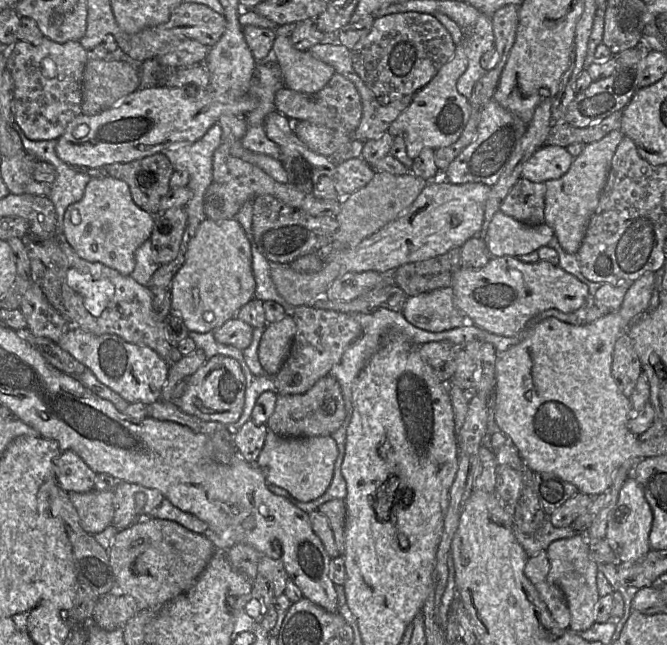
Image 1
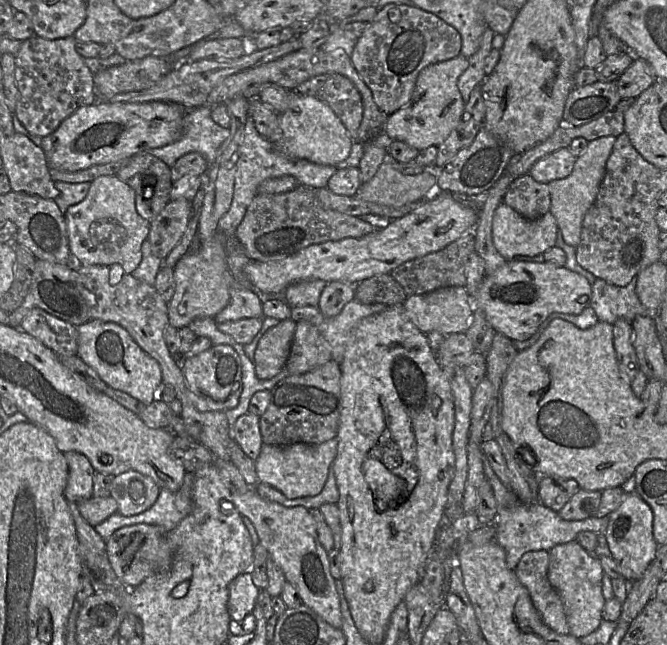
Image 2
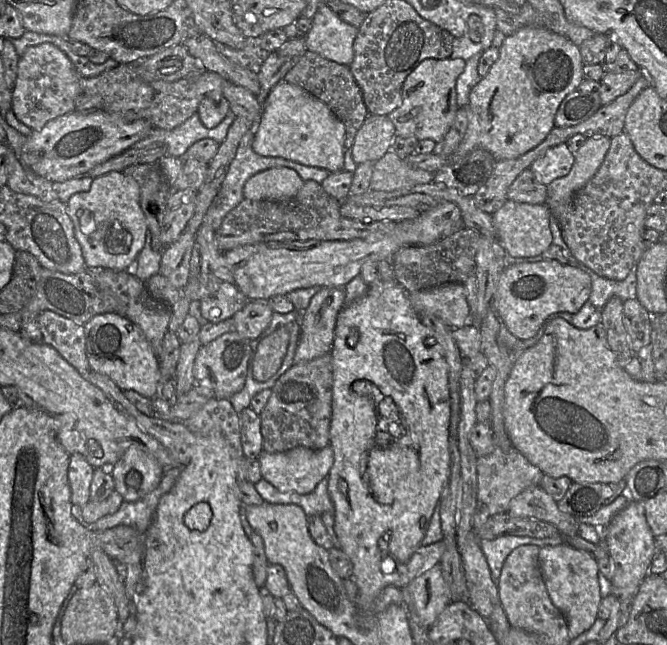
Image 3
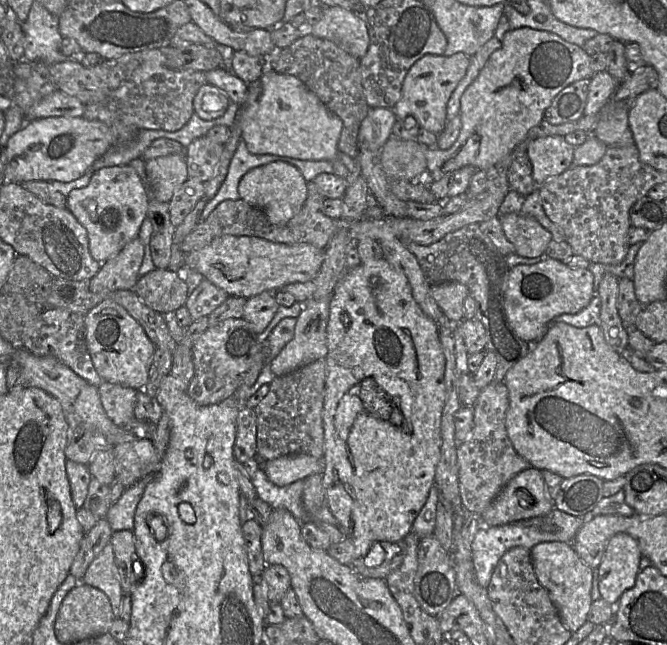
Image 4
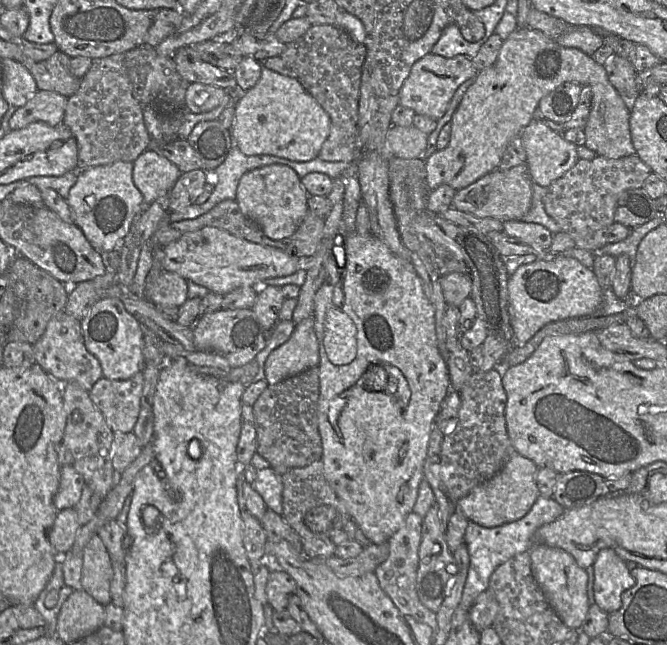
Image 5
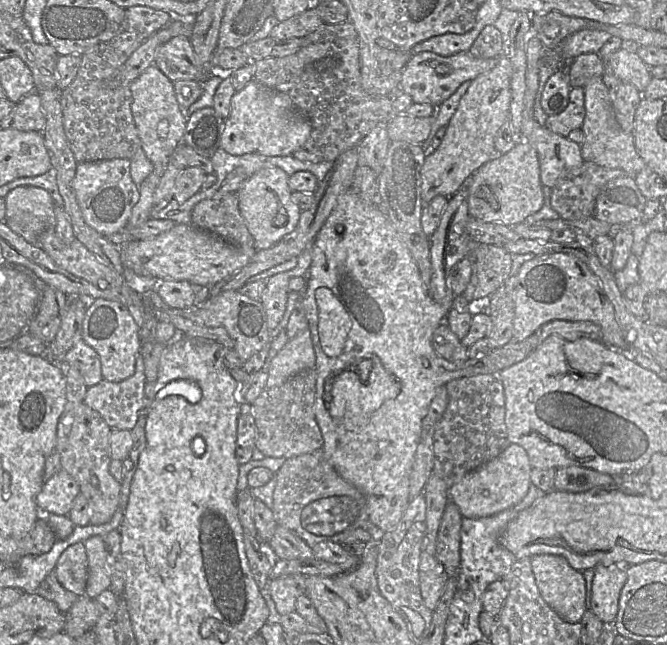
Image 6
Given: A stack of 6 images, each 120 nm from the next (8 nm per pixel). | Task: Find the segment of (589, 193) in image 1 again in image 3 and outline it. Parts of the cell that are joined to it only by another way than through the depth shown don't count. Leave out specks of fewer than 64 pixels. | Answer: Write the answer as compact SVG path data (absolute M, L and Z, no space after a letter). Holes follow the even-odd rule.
M607 136L589 137L575 153L573 166L566 176L553 180L547 186L546 205L552 213L552 207L559 206L560 203L569 202L573 196L582 189L590 179L594 177L604 161L609 150L611 138Z

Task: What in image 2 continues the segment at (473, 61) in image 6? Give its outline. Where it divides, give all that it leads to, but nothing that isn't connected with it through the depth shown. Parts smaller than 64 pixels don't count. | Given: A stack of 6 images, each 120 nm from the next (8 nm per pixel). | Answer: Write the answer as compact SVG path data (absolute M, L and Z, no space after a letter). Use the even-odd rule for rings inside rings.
M459 54L455 58L434 63L423 68L417 77L415 88L406 105L389 115L384 132L392 139L405 142L421 151L429 146L439 146L458 125L465 102L457 83L468 68L469 58Z

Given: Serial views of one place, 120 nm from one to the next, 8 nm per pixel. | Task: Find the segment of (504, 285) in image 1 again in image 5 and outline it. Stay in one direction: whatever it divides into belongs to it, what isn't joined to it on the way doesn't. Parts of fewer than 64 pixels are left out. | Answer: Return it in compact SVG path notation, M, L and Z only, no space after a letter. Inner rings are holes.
M539 257L530 264L524 264L509 277L509 315L515 335L521 344L527 343L543 326L553 321L579 317L591 317L603 302L604 289L592 268L584 266L579 260L571 257Z

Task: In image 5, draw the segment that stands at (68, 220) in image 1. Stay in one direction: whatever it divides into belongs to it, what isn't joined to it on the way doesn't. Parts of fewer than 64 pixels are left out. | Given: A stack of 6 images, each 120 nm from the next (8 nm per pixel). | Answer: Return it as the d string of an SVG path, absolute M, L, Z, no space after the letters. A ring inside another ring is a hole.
M117 161L107 165L80 169L77 181L71 187L67 203L73 215L73 222L85 235L91 246L98 252L111 252L117 249L128 234L135 215L141 209L144 197L133 182L133 162Z

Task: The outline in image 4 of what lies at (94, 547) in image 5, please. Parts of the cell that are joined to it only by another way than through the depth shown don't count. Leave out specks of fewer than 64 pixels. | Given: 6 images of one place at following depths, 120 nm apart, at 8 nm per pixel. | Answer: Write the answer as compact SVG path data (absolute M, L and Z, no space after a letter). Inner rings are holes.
M111 544L106 545L92 561L81 582L104 592L109 599L114 617L120 618L124 593L119 581L119 572Z

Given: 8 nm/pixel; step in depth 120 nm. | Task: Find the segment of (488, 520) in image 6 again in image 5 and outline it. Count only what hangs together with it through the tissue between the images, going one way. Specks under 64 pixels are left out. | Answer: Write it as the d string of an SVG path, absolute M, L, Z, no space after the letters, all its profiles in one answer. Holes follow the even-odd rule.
M540 495L530 511L521 519L501 526L486 528L469 521L464 535L470 557L470 564L462 597L463 602L472 604L489 587L490 577L495 569L517 554L530 552L534 546L534 534L541 526L557 520L565 509L553 497Z

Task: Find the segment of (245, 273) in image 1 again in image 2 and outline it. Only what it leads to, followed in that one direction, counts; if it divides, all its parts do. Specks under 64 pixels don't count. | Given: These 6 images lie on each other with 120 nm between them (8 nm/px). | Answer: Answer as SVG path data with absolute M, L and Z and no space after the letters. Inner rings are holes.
M216 236L203 242L197 252L187 252L174 267L175 292L168 302L169 324L177 329L193 320L214 318L229 303L233 276L228 268L223 244Z

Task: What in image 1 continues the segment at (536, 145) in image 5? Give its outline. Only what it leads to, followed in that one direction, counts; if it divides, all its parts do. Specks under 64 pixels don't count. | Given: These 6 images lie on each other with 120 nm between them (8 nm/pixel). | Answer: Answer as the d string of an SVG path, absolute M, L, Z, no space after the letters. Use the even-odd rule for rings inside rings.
M545 145L526 163L522 177L537 183L559 179L570 170L574 159L565 147Z

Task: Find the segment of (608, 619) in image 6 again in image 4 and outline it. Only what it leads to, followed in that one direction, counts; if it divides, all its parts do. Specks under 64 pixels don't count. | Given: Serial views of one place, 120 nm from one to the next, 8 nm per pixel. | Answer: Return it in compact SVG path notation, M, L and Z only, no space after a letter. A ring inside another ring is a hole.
M618 533L607 544L597 567L600 596L615 606L622 594L635 585L642 558L638 542L626 533Z

